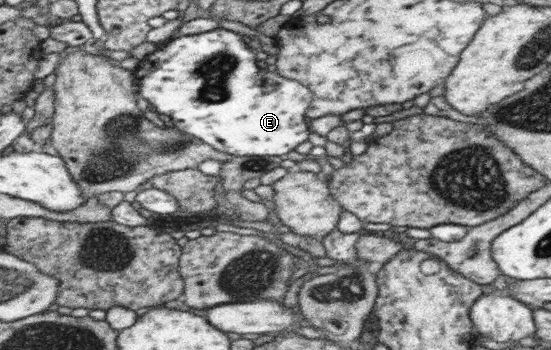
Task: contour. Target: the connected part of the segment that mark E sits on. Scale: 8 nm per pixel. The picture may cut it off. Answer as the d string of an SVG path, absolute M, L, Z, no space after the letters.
M217 27L205 33L169 39L139 61L133 76L135 85L139 87L136 95L146 99L158 114L170 119L174 127L184 134L225 154L235 157L285 157L285 153L293 151L309 135L305 123L305 111L308 111L313 97L309 89L299 81L283 79L271 71L259 73L253 53L239 34L229 30Z

